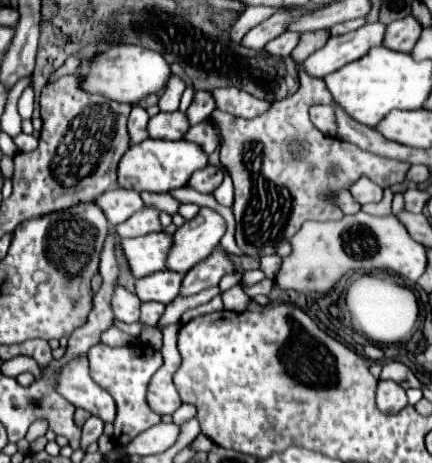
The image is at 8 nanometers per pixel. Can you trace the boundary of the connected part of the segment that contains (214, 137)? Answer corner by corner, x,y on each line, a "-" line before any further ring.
206,119
198,125
194,125
186,135
184,139
188,141
196,141
208,155
220,147
220,127
216,125
216,121
212,119

